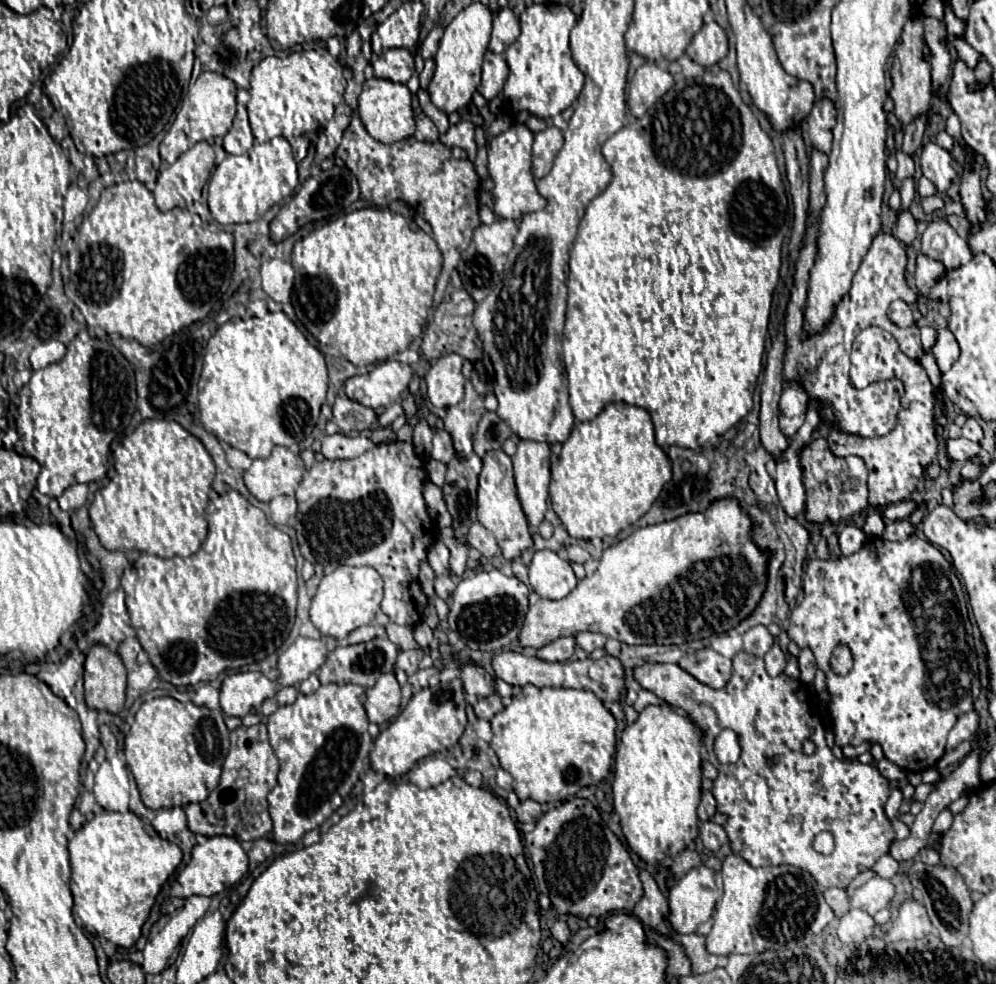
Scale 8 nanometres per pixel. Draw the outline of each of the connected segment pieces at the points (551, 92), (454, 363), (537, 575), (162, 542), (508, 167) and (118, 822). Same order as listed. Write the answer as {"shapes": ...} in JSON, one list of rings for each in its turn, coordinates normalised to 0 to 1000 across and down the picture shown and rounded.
{"shapes":[[[[534,4],[522,14],[524,33],[506,53],[512,67],[506,96],[514,114],[530,114],[538,120],[552,122],[578,104],[586,87],[586,75],[578,69],[570,47],[570,35],[576,24],[578,16],[568,4]]],[[[450,360],[438,366],[428,380],[430,407],[438,415],[452,415],[464,409],[466,404],[466,382],[464,382],[466,364],[460,360]]],[[[542,559],[532,571],[532,596],[542,608],[562,610],[578,598],[580,589],[570,569],[554,559]]],[[[145,427],[131,443],[114,453],[112,463],[114,467],[109,465],[113,470],[107,485],[113,493],[107,492],[104,500],[96,500],[90,514],[90,528],[104,557],[120,561],[145,559],[163,567],[193,565],[207,547],[209,533],[205,526],[205,516],[209,512],[209,500],[217,480],[205,451],[195,441],[185,437],[179,429]]],[[[518,126],[508,134],[494,140],[490,146],[490,177],[496,185],[494,201],[496,201],[496,217],[502,222],[510,222],[522,226],[528,217],[546,213],[548,203],[540,197],[532,173],[534,165],[534,134],[526,126]]],[[[133,825],[96,827],[78,846],[74,846],[72,854],[68,856],[68,866],[72,882],[70,904],[74,911],[74,931],[88,949],[92,949],[94,943],[96,951],[102,951],[120,963],[131,963],[139,957],[141,945],[149,935],[149,929],[157,917],[161,902],[165,900],[169,890],[179,882],[184,870],[183,864],[177,858],[161,852],[155,843],[151,848],[147,843],[147,837]]]]}

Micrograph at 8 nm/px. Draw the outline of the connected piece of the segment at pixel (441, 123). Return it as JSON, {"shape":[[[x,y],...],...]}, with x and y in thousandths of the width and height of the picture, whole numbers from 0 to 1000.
{"shape":[[[420,91],[420,102],[422,102],[422,110],[426,112],[426,116],[438,126],[438,130],[442,132],[442,136],[446,136],[448,132],[450,132],[450,116],[448,114],[444,114],[444,112],[440,112],[434,104],[432,104],[432,98],[430,98],[430,93],[426,93],[426,91]]]}

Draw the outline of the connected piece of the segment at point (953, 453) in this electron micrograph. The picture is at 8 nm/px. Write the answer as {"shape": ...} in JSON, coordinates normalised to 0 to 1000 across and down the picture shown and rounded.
{"shape":[[[962,445],[962,447],[952,447],[952,461],[956,467],[972,467],[982,461],[984,455],[972,455],[972,447]]]}

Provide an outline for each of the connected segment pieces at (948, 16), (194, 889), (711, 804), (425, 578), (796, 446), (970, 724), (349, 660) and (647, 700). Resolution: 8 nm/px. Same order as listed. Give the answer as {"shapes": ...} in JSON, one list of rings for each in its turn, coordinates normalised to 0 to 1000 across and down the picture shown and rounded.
{"shapes":[[[[949,11],[948,23],[950,24],[950,28],[952,28],[952,33],[956,33],[956,35],[960,35],[960,37],[968,37],[968,33],[970,33],[970,22],[964,20],[964,18],[960,18],[957,11]]],[[[213,850],[205,858],[195,860],[193,864],[193,874],[189,880],[179,888],[177,896],[173,898],[171,909],[179,913],[189,913],[195,909],[201,911],[215,911],[223,907],[225,902],[237,898],[249,884],[249,868],[245,866],[241,854],[235,850]]],[[[707,803],[707,805],[705,805],[705,815],[703,815],[703,819],[701,819],[701,831],[703,831],[705,835],[711,835],[711,833],[715,833],[717,827],[719,827],[719,813],[717,813],[715,805]]],[[[426,571],[424,577],[422,577],[422,596],[424,596],[424,600],[426,600],[426,604],[428,604],[430,608],[438,606],[438,602],[436,602],[436,587],[438,587],[438,583],[436,583],[434,577],[430,575],[430,571]]],[[[813,411],[805,435],[793,445],[793,451],[783,461],[783,465],[779,465],[779,498],[781,498],[785,516],[793,524],[801,524],[807,518],[809,498],[807,498],[807,490],[805,490],[803,459],[815,447],[815,439],[819,433],[821,433],[819,411]]],[[[980,722],[970,724],[970,726],[964,726],[962,728],[962,734],[958,736],[958,740],[952,746],[952,758],[950,758],[950,762],[956,762],[966,752],[976,750],[982,744],[982,738],[984,738],[984,726]]],[[[376,648],[371,652],[353,654],[353,657],[339,657],[331,663],[331,669],[327,671],[325,683],[321,683],[321,693],[323,695],[353,693],[353,695],[359,695],[359,697],[365,697],[365,699],[373,699],[373,695],[378,693],[378,689],[382,685],[394,683],[400,665],[402,665],[402,659],[398,654],[394,654],[390,648]]],[[[644,700],[643,703],[641,703],[641,711],[637,713],[637,720],[641,722],[641,724],[645,724],[651,715],[665,715],[667,712],[656,703],[653,703],[651,701]]]]}

